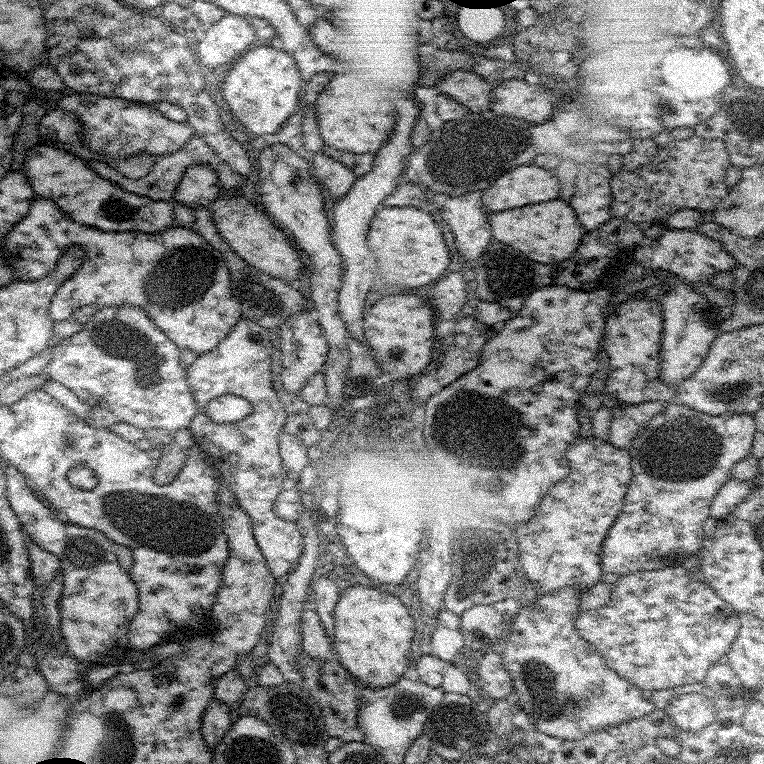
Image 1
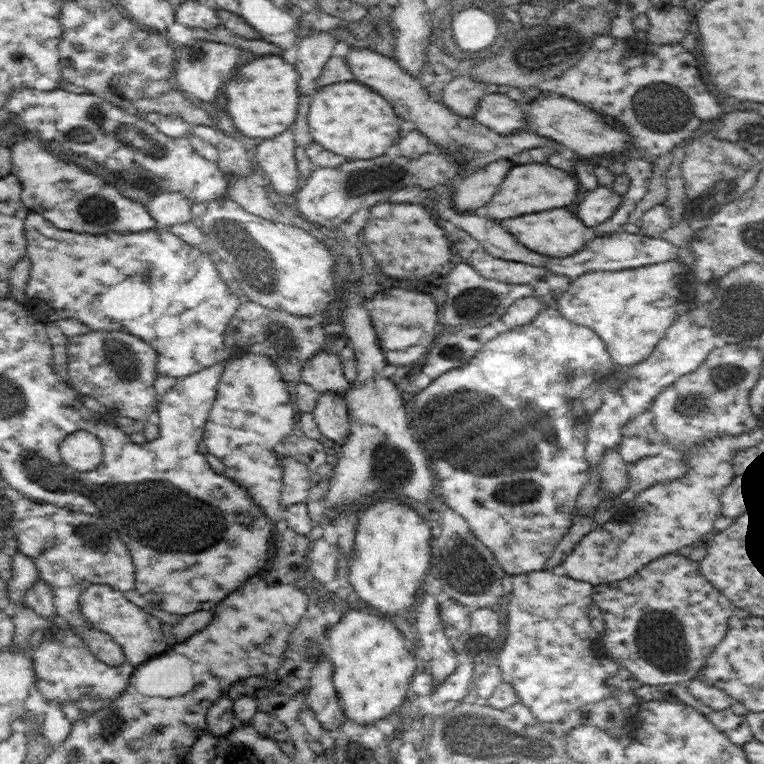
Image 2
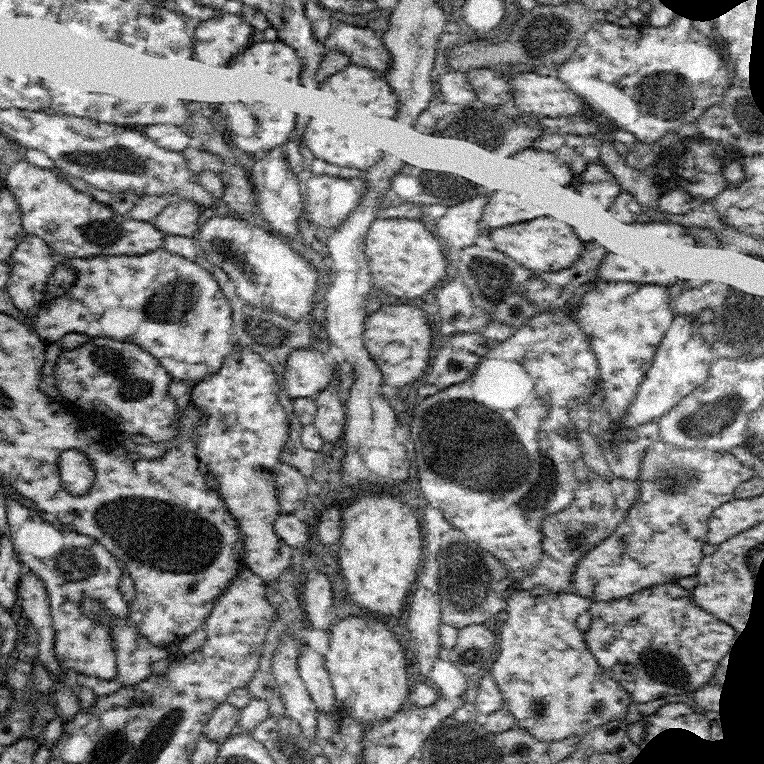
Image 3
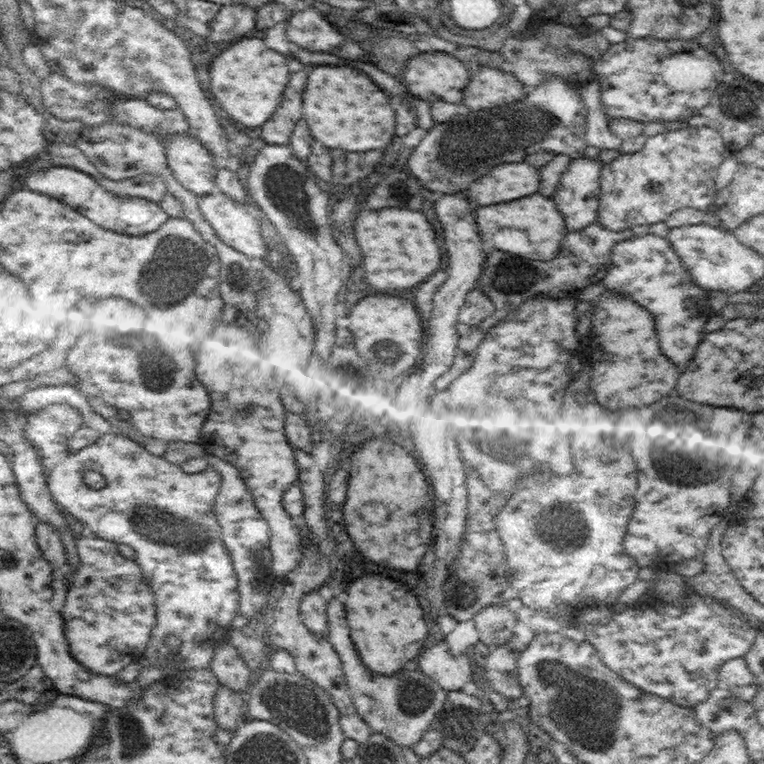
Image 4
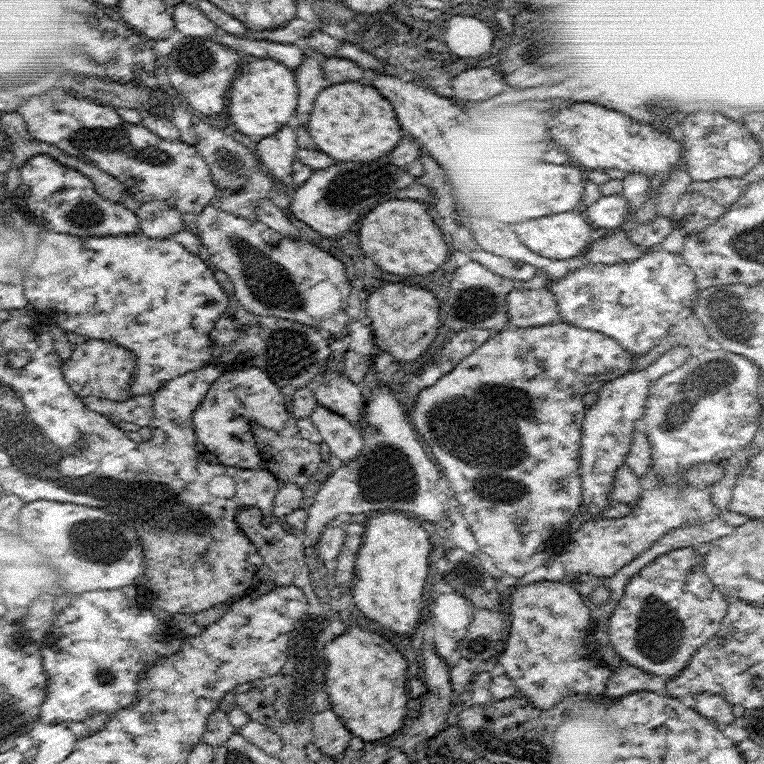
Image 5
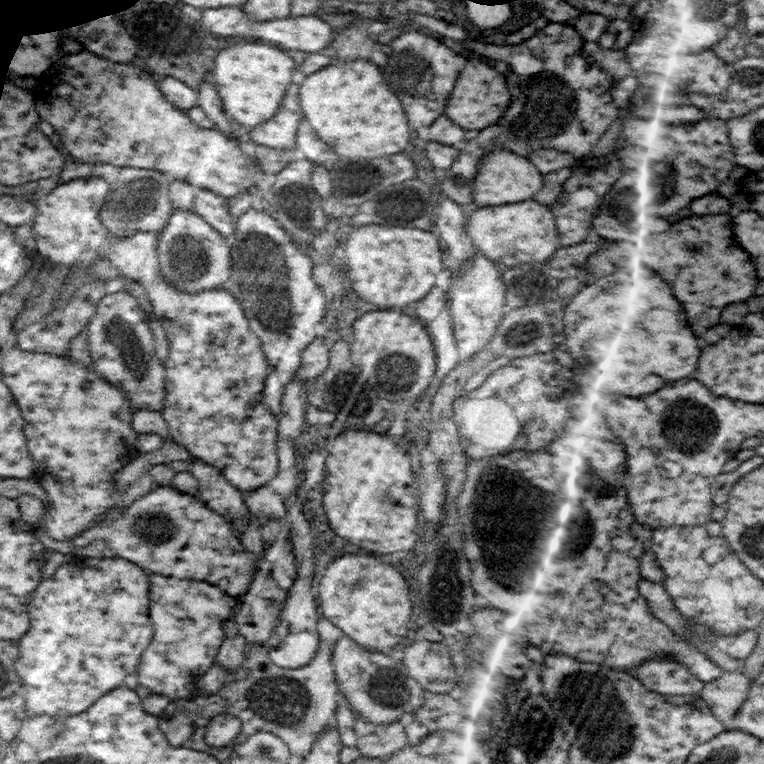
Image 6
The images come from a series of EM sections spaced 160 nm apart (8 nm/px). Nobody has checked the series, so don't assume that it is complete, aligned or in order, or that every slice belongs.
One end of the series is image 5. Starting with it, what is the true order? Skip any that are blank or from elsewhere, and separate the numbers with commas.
5, 2, 3, 1, 4, 6

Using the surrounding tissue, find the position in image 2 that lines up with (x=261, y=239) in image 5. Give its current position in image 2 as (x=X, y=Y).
(x=261, y=239)

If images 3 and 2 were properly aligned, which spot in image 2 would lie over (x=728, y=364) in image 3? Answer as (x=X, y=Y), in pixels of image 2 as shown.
(x=735, y=342)

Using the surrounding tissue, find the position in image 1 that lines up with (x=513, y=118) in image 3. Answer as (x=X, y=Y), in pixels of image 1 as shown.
(x=509, y=133)

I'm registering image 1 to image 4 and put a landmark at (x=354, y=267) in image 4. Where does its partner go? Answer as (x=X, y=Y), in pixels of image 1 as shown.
(x=365, y=269)

